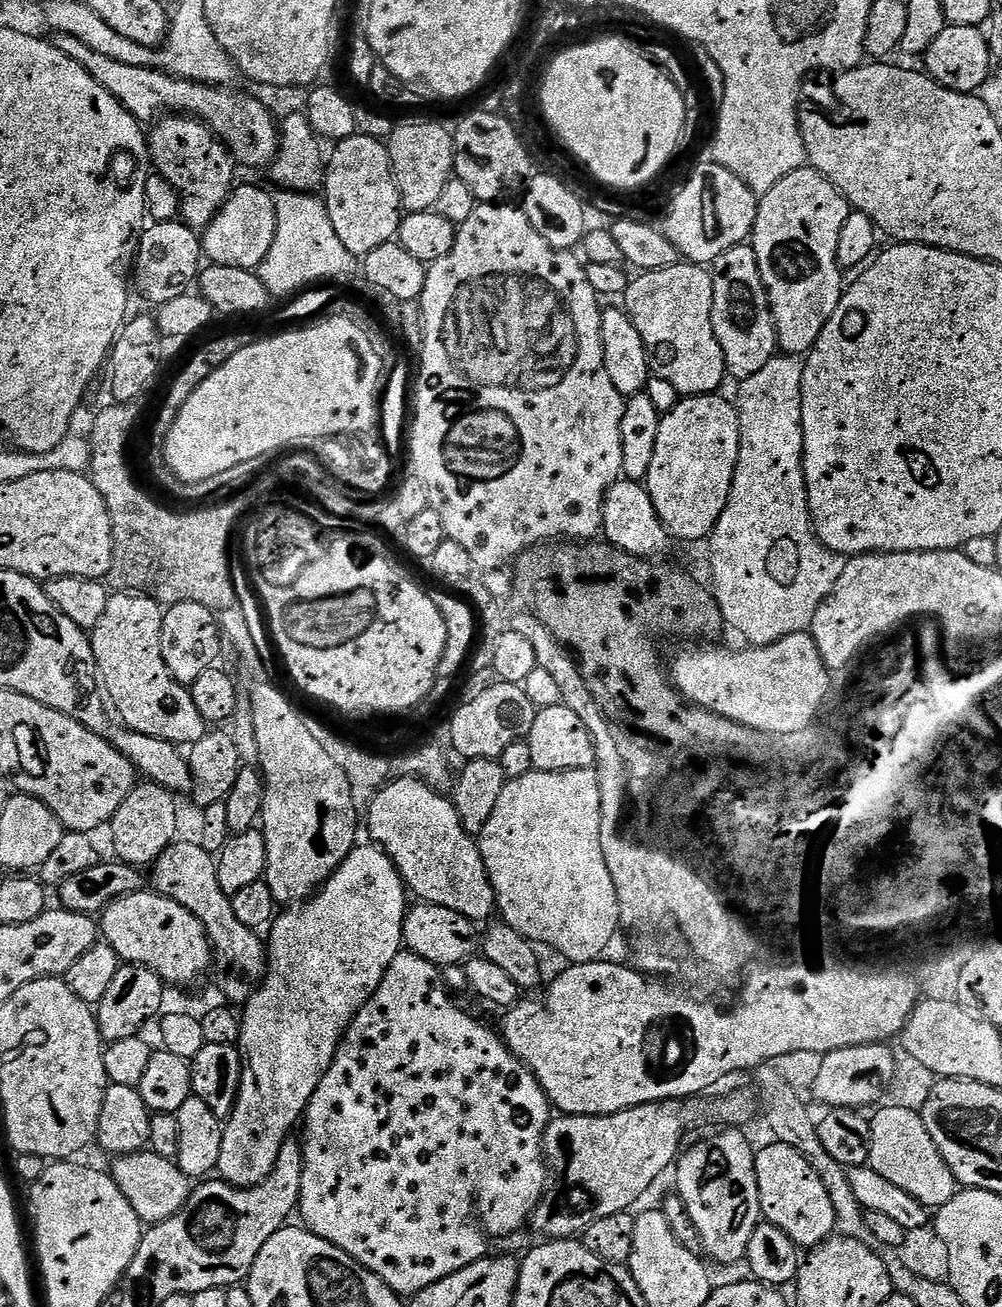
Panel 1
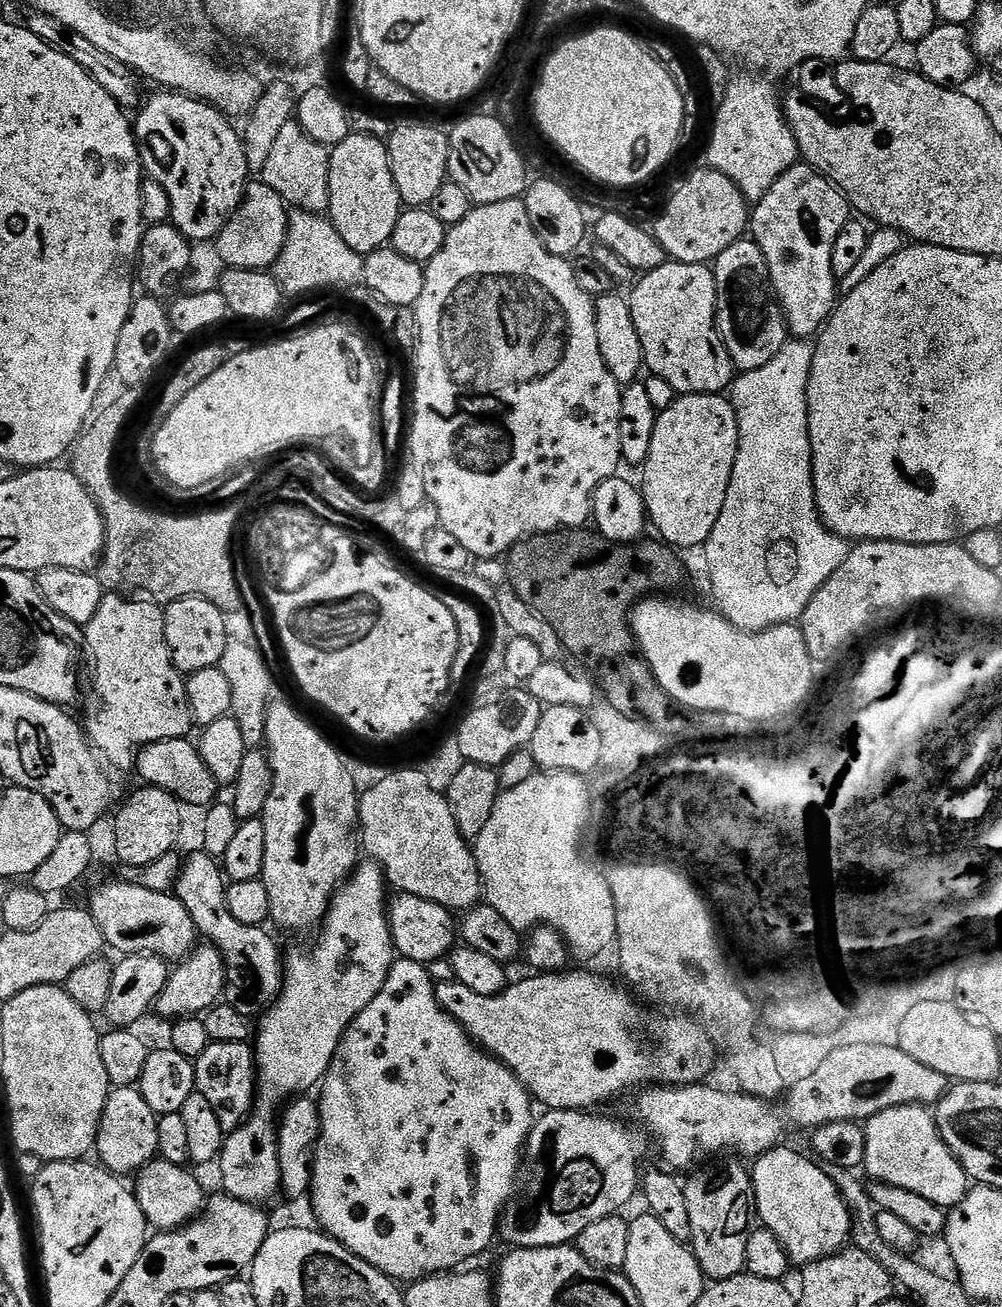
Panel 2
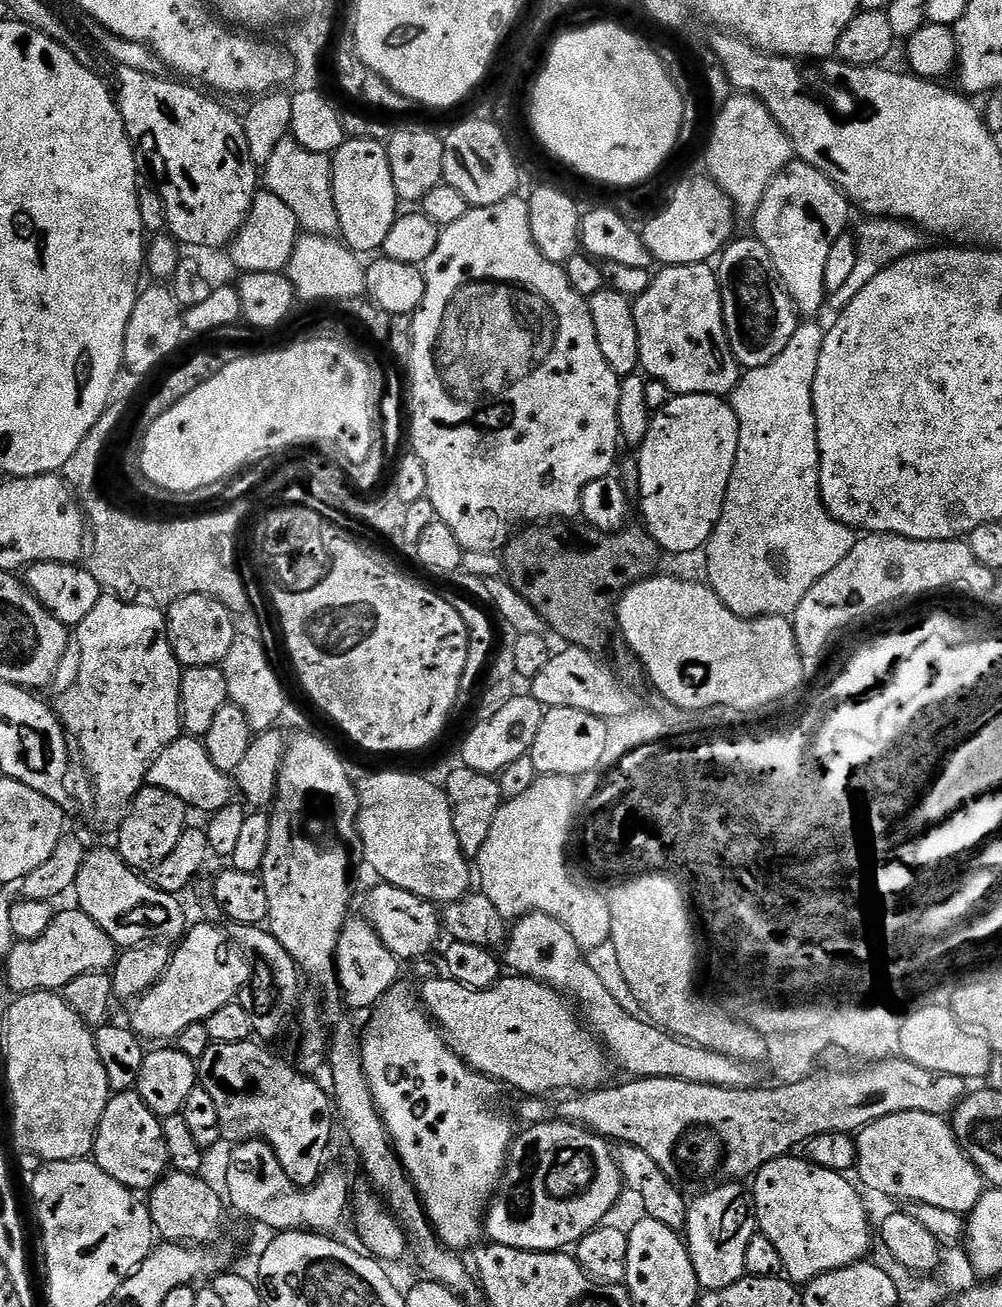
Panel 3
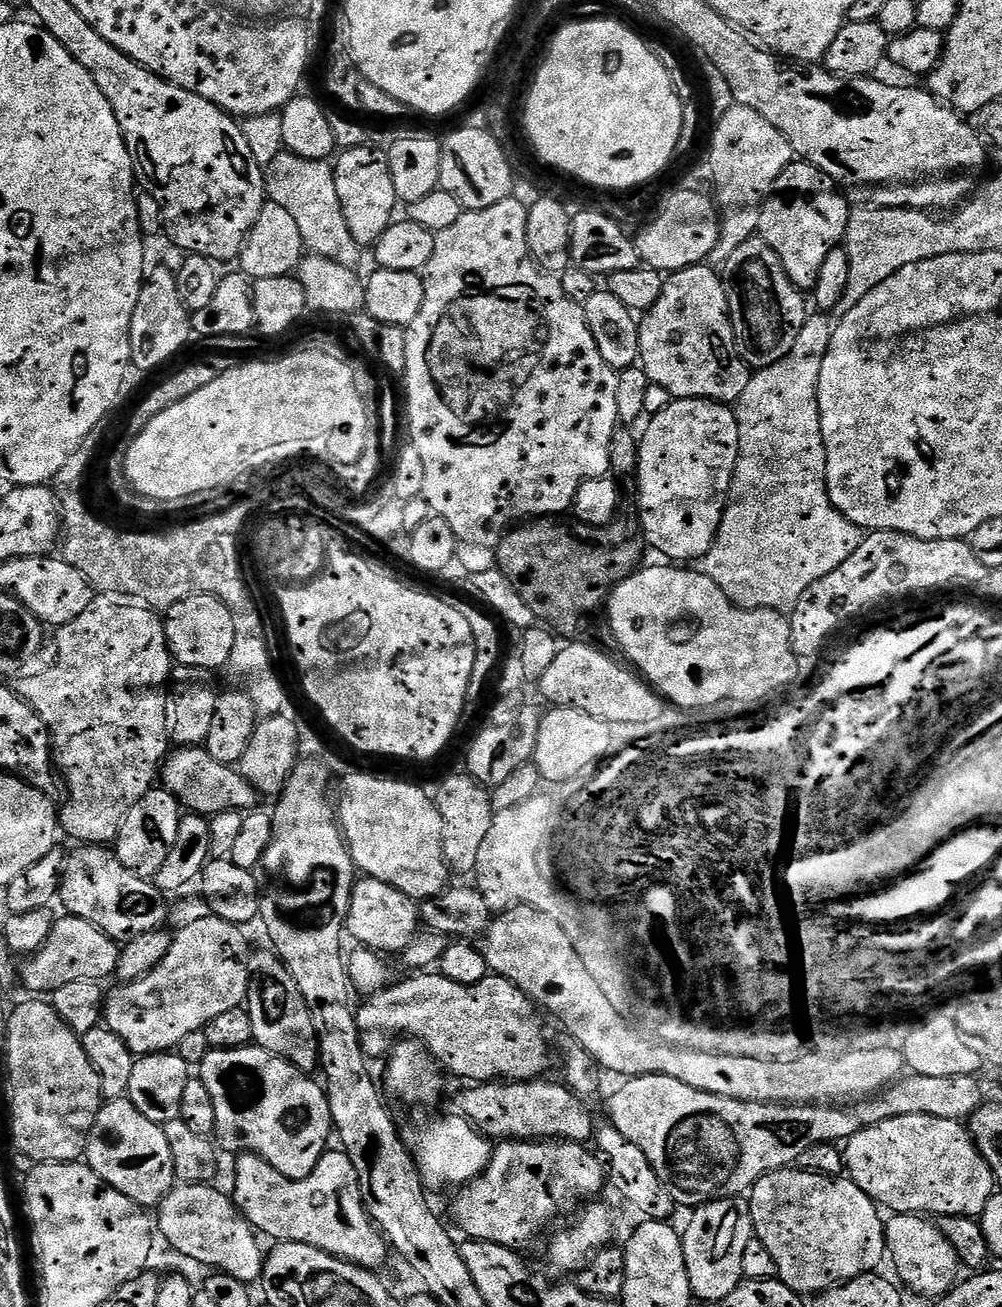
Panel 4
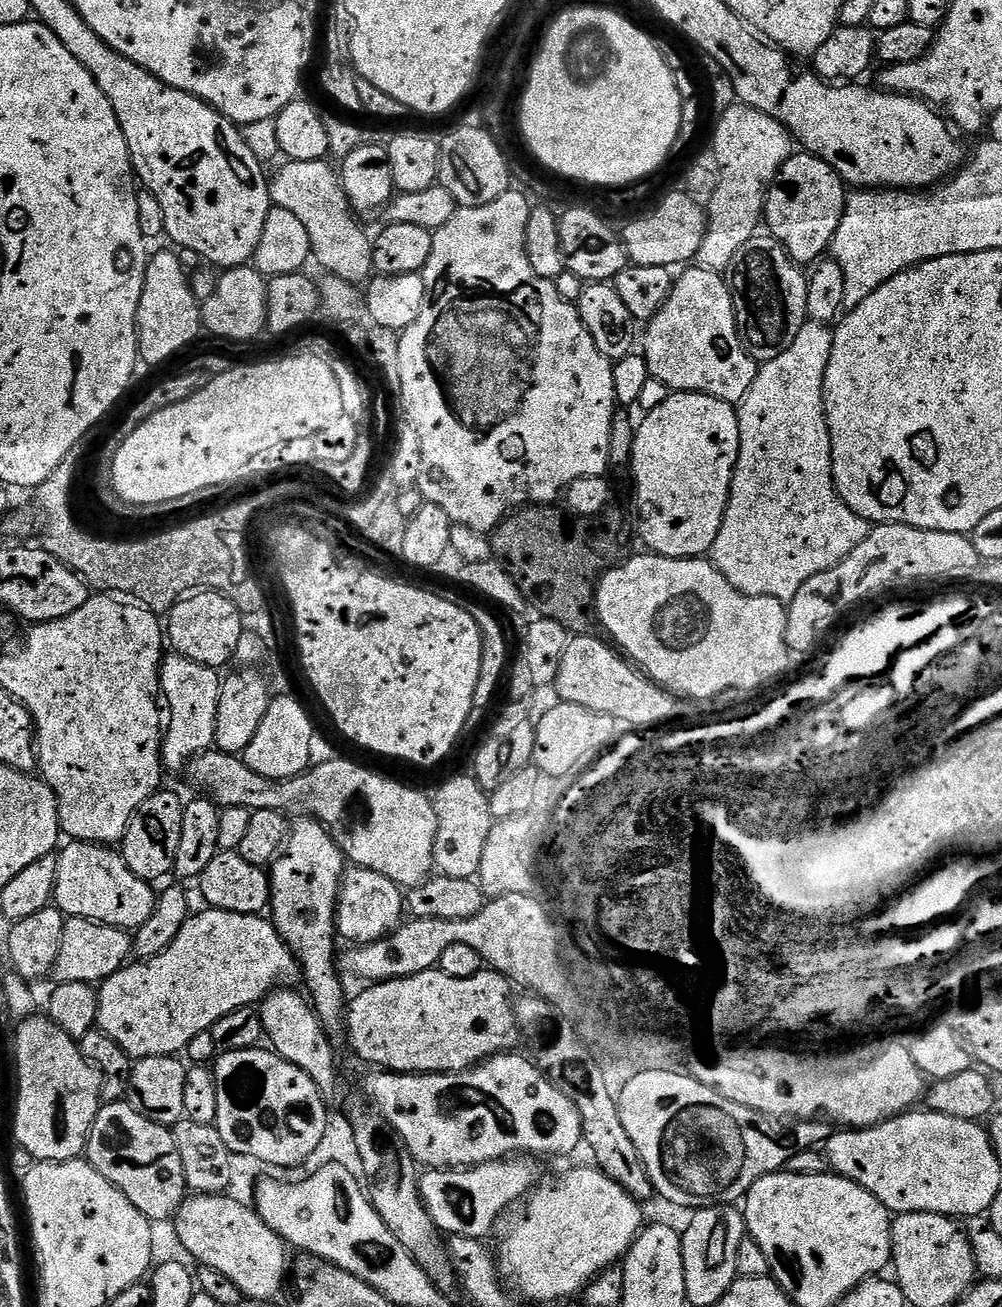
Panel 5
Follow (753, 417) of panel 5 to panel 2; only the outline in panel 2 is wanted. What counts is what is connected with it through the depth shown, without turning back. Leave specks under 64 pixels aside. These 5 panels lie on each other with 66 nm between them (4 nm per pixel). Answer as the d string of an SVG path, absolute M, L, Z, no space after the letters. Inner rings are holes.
M792 338L787 344L766 362L766 366L758 366L758 370L740 372L730 385L730 399L732 409L738 418L738 454L734 462L734 470L730 478L730 486L726 490L726 502L722 502L722 514L718 514L718 522L714 522L714 530L710 530L710 538L703 544L704 564L708 567L708 580L712 583L712 596L716 599L715 607L720 615L727 618L735 628L743 632L764 632L779 624L790 624L799 621L800 615L810 606L810 598L822 590L822 586L846 562L850 551L849 541L834 534L820 519L820 512L816 508L814 494L814 478L812 477L812 447L810 446L810 430L808 429L808 383L810 382L810 366L814 362L816 353L813 341L808 338Z

